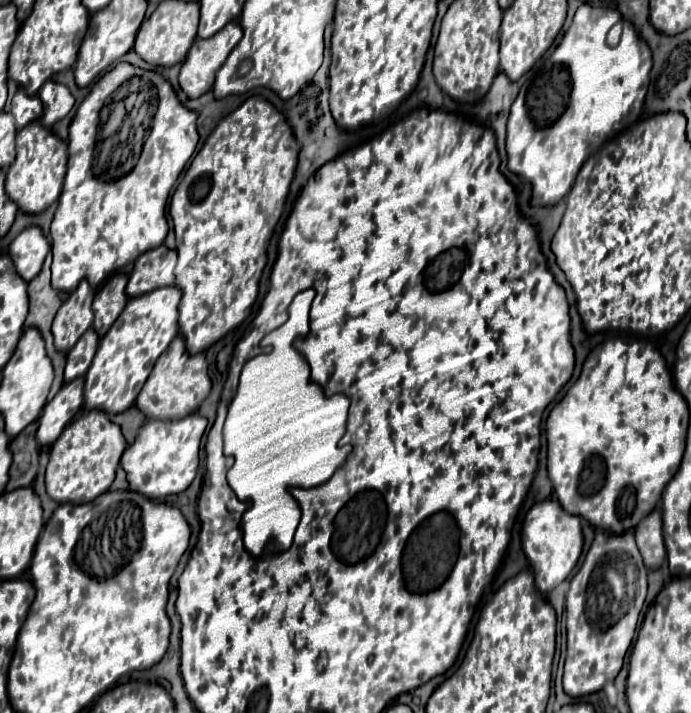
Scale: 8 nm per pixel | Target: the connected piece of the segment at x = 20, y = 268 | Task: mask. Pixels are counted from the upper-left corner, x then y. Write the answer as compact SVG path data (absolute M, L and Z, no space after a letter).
M39 226L25 228L9 246L9 256L15 264L15 270L25 282L37 276L47 252L49 252L49 242Z

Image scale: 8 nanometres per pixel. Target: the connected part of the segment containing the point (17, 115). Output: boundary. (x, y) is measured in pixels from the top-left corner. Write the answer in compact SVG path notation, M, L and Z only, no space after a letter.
M19 88L11 100L11 114L15 118L17 130L21 130L29 122L37 120L41 116L41 112L43 112L43 104L41 104L39 96L29 96L23 88Z

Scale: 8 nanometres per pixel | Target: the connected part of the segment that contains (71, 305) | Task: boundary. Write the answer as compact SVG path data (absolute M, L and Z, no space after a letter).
M83 280L75 292L69 294L69 298L59 308L55 320L53 320L53 336L55 336L55 348L61 352L69 352L81 334L91 326L93 322L93 290Z

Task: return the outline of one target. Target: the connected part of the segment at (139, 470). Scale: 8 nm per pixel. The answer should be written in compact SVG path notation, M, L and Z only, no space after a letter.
M189 414L181 420L149 420L139 430L135 442L125 450L121 466L127 472L129 488L149 496L151 500L183 492L195 478L199 468L199 444L207 428L207 420Z

